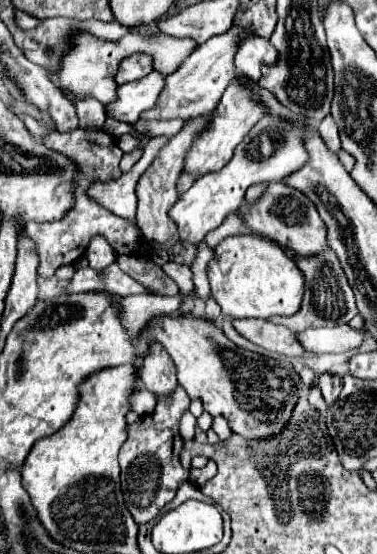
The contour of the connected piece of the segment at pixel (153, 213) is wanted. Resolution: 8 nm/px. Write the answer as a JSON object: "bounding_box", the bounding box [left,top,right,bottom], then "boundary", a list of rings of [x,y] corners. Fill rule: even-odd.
{"bounding_box":[137,113,213,247],"boundary":[[[213,113],[187,119],[183,129],[175,137],[169,139],[169,143],[161,149],[161,153],[155,157],[155,161],[149,165],[149,169],[141,175],[141,179],[137,183],[137,199],[139,199],[139,203],[137,203],[137,225],[143,233],[143,237],[149,243],[153,243],[155,247],[171,247],[179,241],[179,233],[175,231],[175,223],[171,223],[171,217],[167,217],[167,209],[171,209],[175,205],[175,199],[177,199],[175,183],[177,183],[177,177],[183,169],[185,155],[193,147],[199,133],[203,133],[209,127],[211,115]]]}

